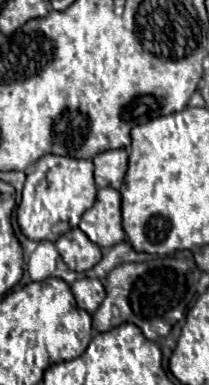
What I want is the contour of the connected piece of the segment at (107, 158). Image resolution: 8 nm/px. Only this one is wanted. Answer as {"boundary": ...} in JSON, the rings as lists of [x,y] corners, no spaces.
{"boundary":[[[112,149],[112,151],[98,153],[92,161],[94,161],[96,185],[120,189],[128,169],[128,153],[124,149]]]}

